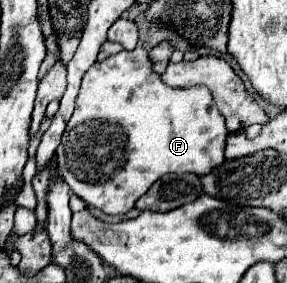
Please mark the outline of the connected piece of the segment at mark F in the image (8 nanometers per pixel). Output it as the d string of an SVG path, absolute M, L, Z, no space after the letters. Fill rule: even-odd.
M137 46L131 52L121 50L101 62L95 62L85 72L75 112L57 150L59 172L69 188L89 206L99 208L105 214L123 216L163 174L209 174L215 166L219 166L219 162L223 162L227 136L225 118L219 114L211 92L205 86L173 88L163 84L161 76L153 70L147 50Z

